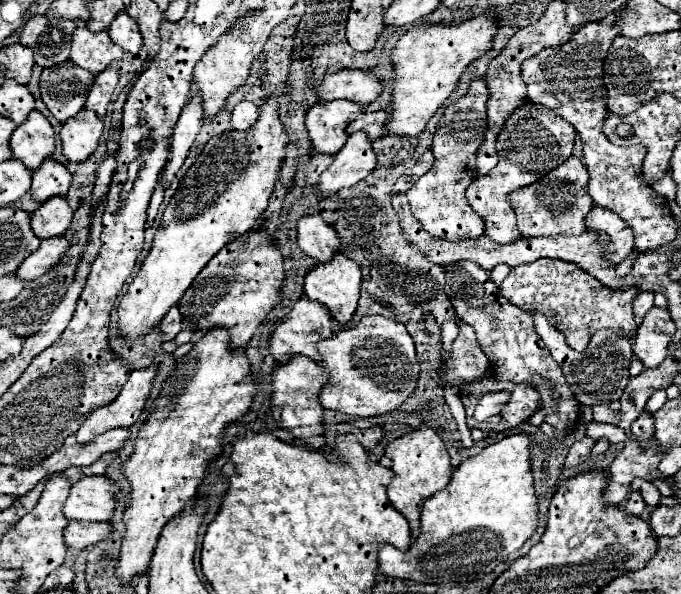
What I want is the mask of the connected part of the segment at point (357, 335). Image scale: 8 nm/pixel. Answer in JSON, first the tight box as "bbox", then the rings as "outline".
{"bbox":[316,315,420,417],"outline":[[[364,315],[356,327],[342,329],[334,333],[328,339],[322,339],[316,343],[316,349],[322,357],[320,365],[328,369],[328,381],[320,389],[318,401],[324,409],[336,409],[354,417],[370,417],[370,415],[382,415],[388,411],[394,411],[400,407],[406,397],[414,391],[416,379],[420,373],[420,365],[416,361],[416,351],[414,351],[414,341],[406,327],[398,321],[392,321],[382,315]]]}

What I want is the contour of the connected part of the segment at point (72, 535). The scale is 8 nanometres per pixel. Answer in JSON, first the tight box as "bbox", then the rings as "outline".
{"bbox":[64,521,110,549],"outline":[[[70,521],[64,529],[64,543],[72,549],[84,549],[92,543],[104,539],[110,531],[108,523],[90,523],[90,521]]]}

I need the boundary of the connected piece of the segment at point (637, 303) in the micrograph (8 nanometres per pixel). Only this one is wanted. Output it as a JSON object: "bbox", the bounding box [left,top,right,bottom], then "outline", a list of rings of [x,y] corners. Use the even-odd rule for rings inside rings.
{"bbox":[634,291,654,323],"outline":[[[640,291],[638,297],[634,299],[634,319],[636,323],[640,323],[644,319],[644,315],[654,307],[654,293],[650,291]]]}

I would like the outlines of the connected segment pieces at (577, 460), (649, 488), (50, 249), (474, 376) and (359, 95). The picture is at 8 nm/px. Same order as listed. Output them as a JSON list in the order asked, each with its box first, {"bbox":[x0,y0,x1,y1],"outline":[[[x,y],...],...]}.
[{"bbox":[564,437,596,467],"outline":[[[584,437],[584,439],[576,441],[576,443],[570,447],[564,465],[566,465],[566,467],[574,467],[574,465],[584,463],[584,461],[590,457],[590,449],[592,449],[594,443],[596,443],[596,441],[590,439],[590,437]]]},{"bbox":[632,479,660,507],"outline":[[[636,479],[636,481],[632,483],[632,489],[636,489],[636,491],[644,497],[646,505],[652,505],[652,507],[658,505],[658,501],[660,501],[660,491],[656,489],[654,483],[644,481],[644,479]]]},{"bbox":[16,237,70,281],"outline":[[[66,237],[42,239],[40,247],[16,269],[16,275],[24,281],[34,281],[42,277],[46,271],[50,271],[68,253],[68,249],[70,243]]]},{"bbox":[440,321,488,391],"outline":[[[460,321],[458,337],[452,343],[450,357],[440,357],[440,387],[450,387],[452,391],[460,391],[464,385],[482,379],[488,369],[488,357],[476,341],[476,333],[472,327]]]},{"bbox":[316,69,380,105],"outline":[[[340,69],[336,73],[324,75],[322,83],[316,87],[320,101],[348,99],[358,105],[366,105],[380,95],[378,77],[360,69]]]}]

